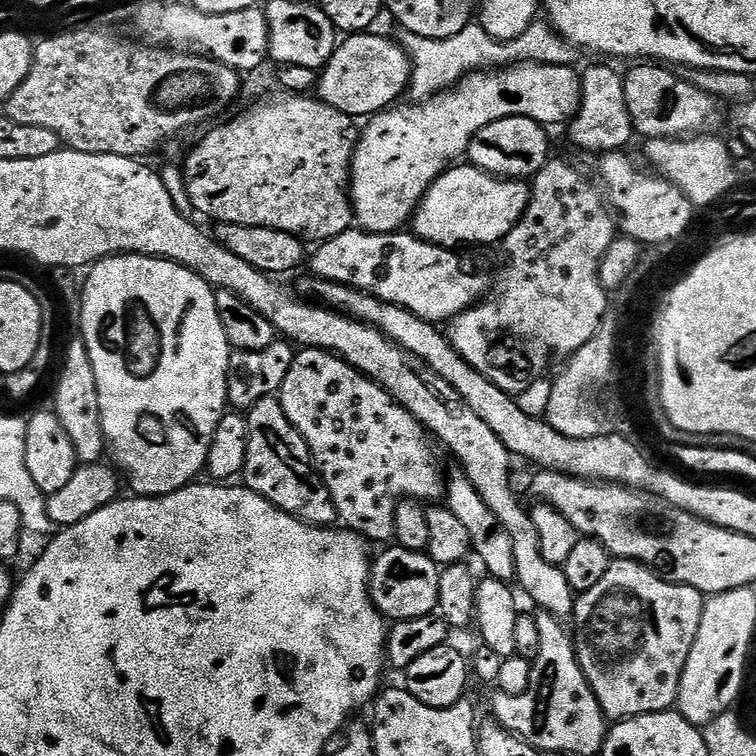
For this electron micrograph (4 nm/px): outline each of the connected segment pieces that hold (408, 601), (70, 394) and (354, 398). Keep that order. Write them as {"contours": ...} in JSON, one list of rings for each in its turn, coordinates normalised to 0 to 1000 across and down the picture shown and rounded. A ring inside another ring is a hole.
{"contours":[[[[513,722],[503,737],[493,739],[487,758],[487,787],[509,821],[570,815],[579,806],[579,765],[583,747],[567,738],[565,729]]],[[[97,447],[90,455],[90,467],[85,471],[85,488],[81,489],[79,504],[74,508],[71,544],[85,571],[93,579],[93,590],[98,590],[102,610],[106,614],[134,612],[140,603],[140,589],[132,557],[130,505],[124,505],[124,484],[119,484],[119,468],[111,451],[104,447]]],[[[397,460],[384,484],[384,495],[378,495],[378,505],[373,505],[368,528],[389,569],[399,574],[418,623],[429,635],[431,648],[437,648],[448,692],[481,710],[483,716],[520,713],[528,663],[538,659],[577,664],[581,656],[583,660],[589,655],[590,624],[582,620],[567,573],[509,513],[503,513],[448,471],[426,460]]]]}

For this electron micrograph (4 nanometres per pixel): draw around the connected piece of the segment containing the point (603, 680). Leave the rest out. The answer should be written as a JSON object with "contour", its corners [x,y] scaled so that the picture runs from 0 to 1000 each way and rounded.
{"contour":[[[819,738],[811,739],[806,745],[802,759],[796,759],[796,765],[787,775],[780,775],[780,780],[763,787],[754,821],[754,831],[759,837],[762,853],[762,874],[767,877],[770,892],[780,907],[786,923],[791,923],[791,934],[799,940],[800,948],[806,954],[819,955],[832,952],[836,947],[853,947],[861,942],[881,942],[894,931],[894,919],[899,911],[899,893],[907,881],[907,870],[913,870],[918,844],[923,844],[923,828],[929,823],[933,792],[933,784],[918,780],[918,775],[890,772],[888,767],[878,766],[877,762],[864,757],[853,746],[847,746],[843,741],[821,741]]]}

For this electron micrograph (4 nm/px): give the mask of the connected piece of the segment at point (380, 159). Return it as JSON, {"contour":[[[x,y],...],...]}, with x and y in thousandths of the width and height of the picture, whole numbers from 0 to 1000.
{"contour":[[[679,85],[671,90],[622,95],[597,119],[581,122],[560,135],[541,136],[541,143],[520,140],[497,149],[475,176],[466,205],[463,258],[470,295],[484,307],[530,306],[549,286],[550,274],[556,271],[556,263],[565,257],[569,245],[594,218],[607,213],[618,202],[632,172],[638,172],[648,161],[659,161],[671,153],[694,153],[706,156],[706,161],[721,167],[750,165],[770,135],[769,97],[761,95],[762,93],[757,87]]]}

